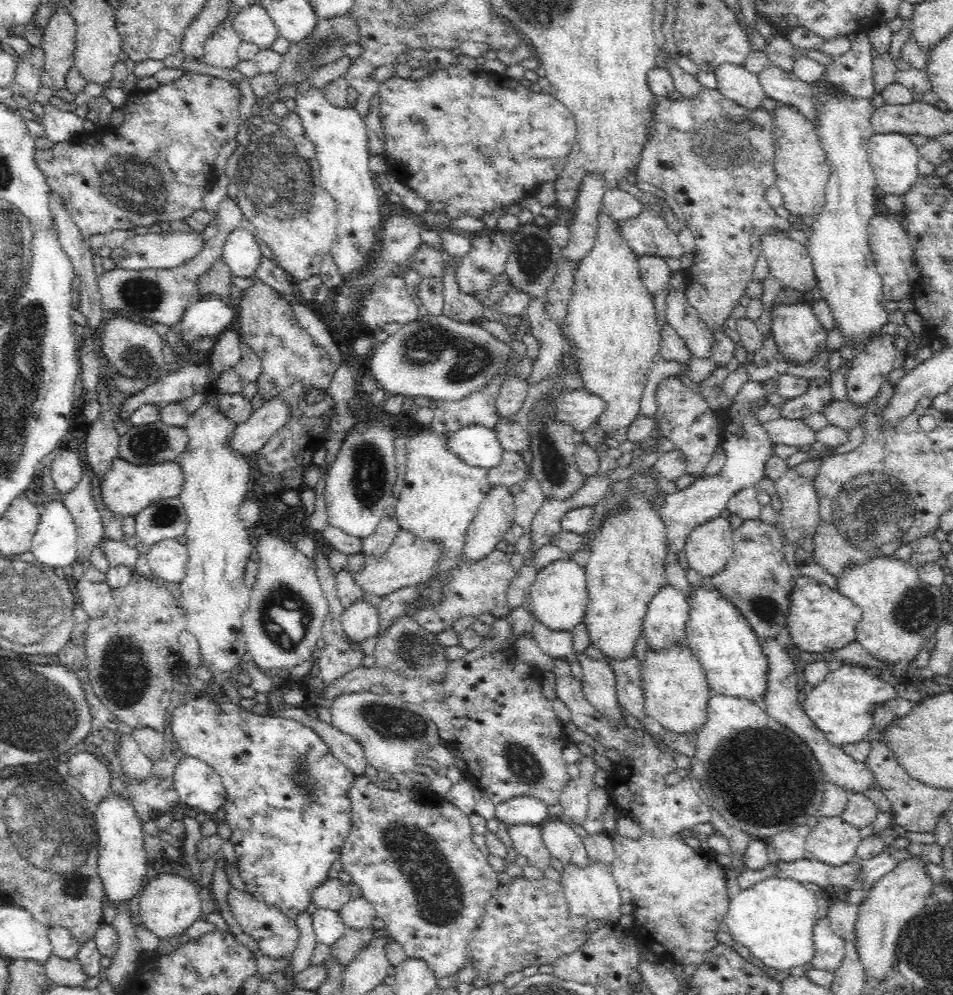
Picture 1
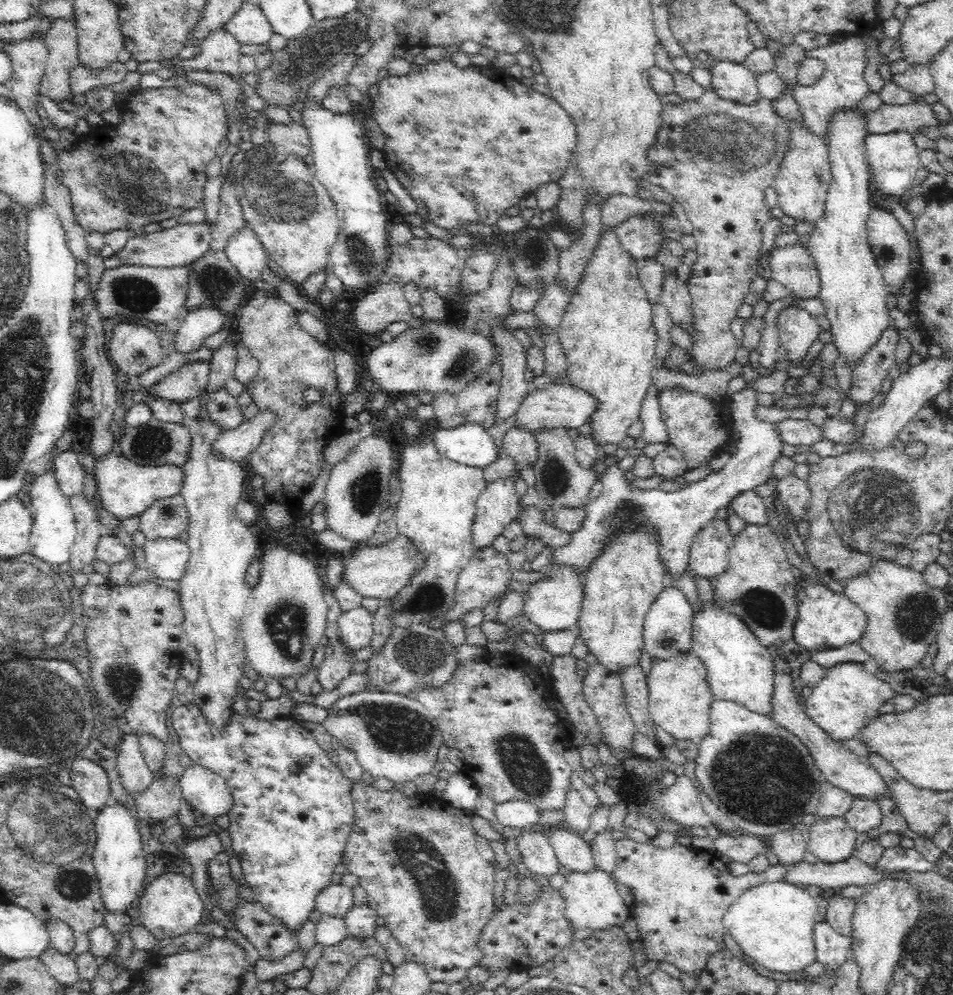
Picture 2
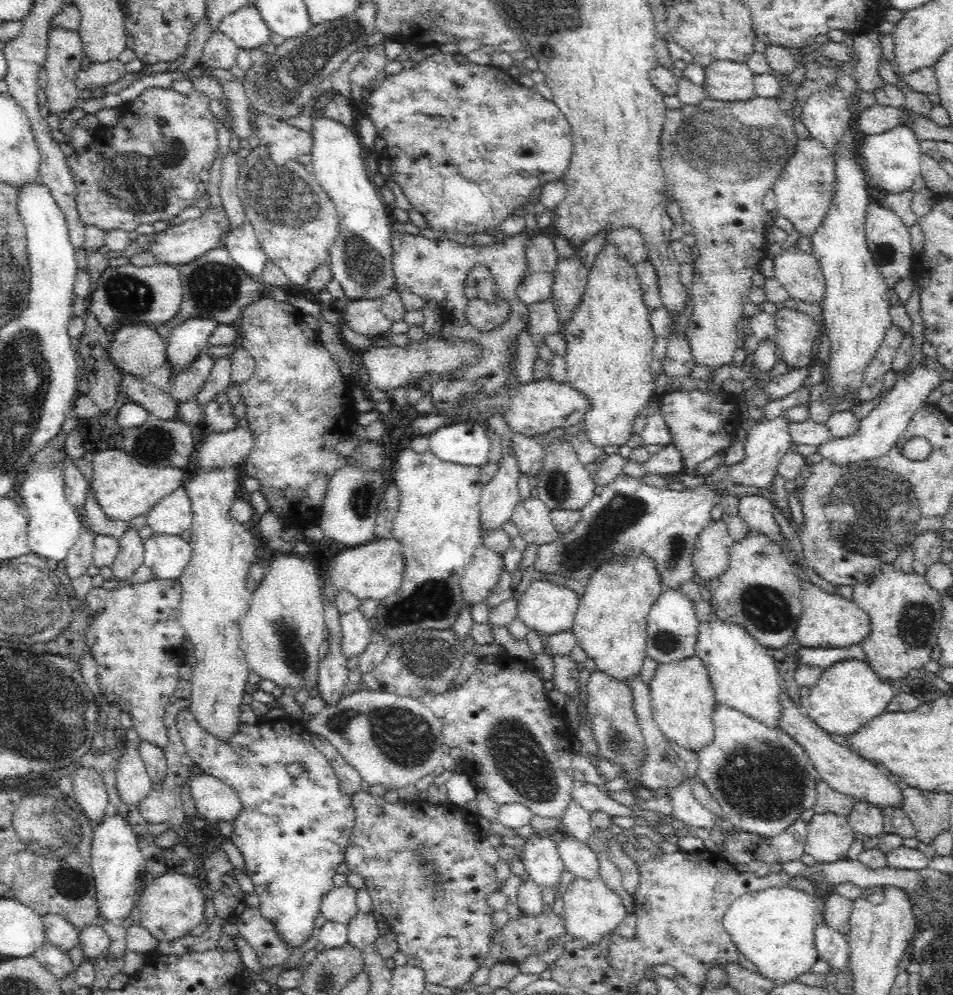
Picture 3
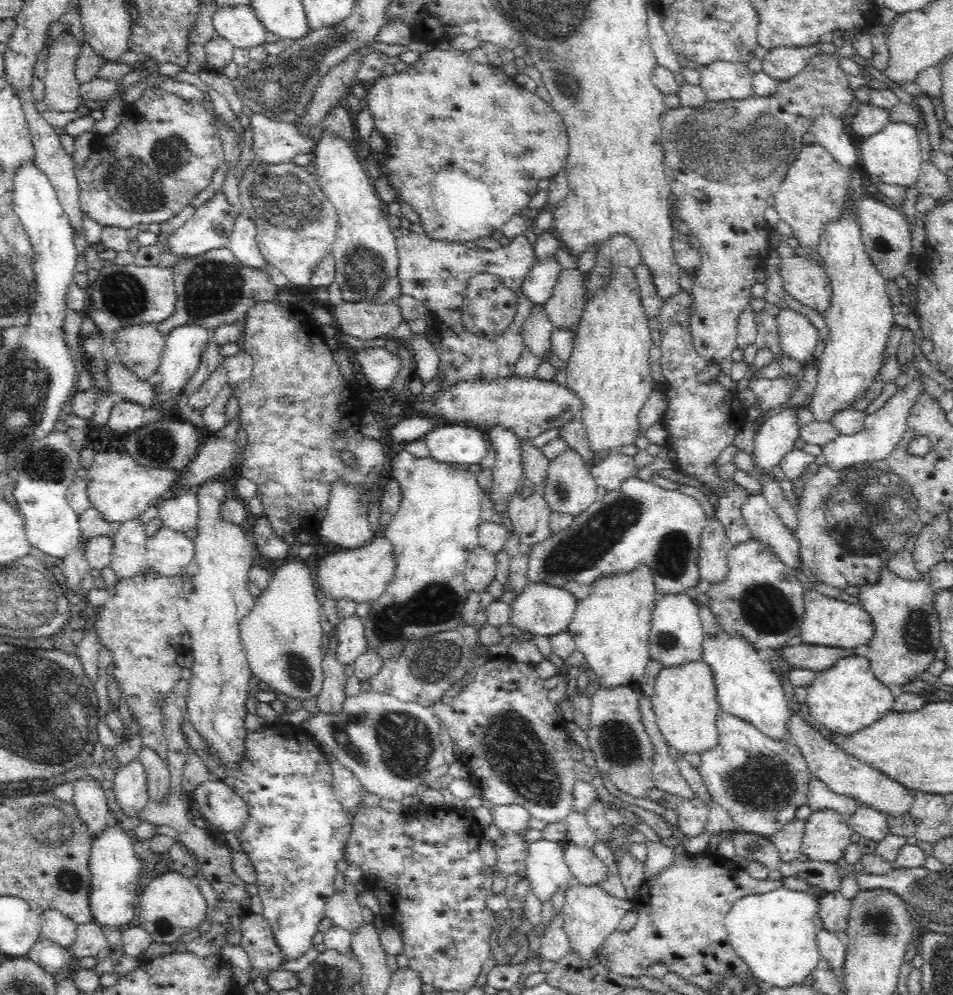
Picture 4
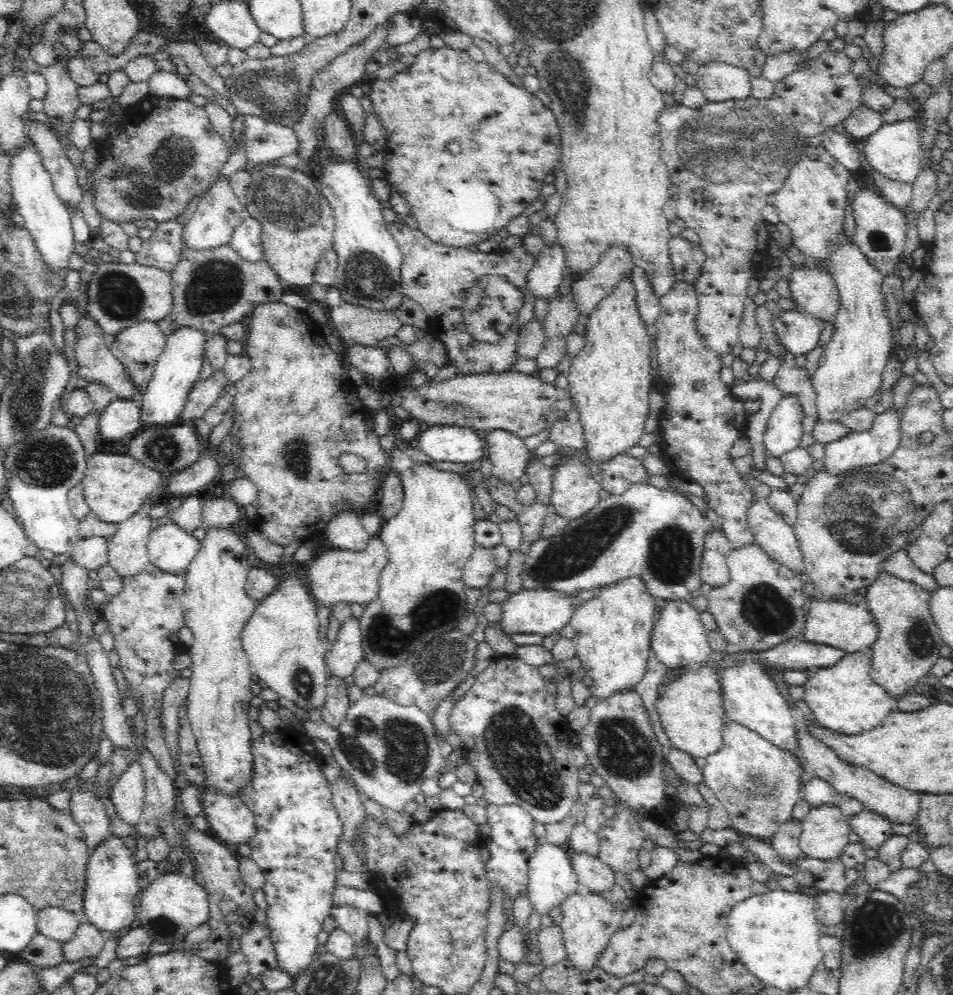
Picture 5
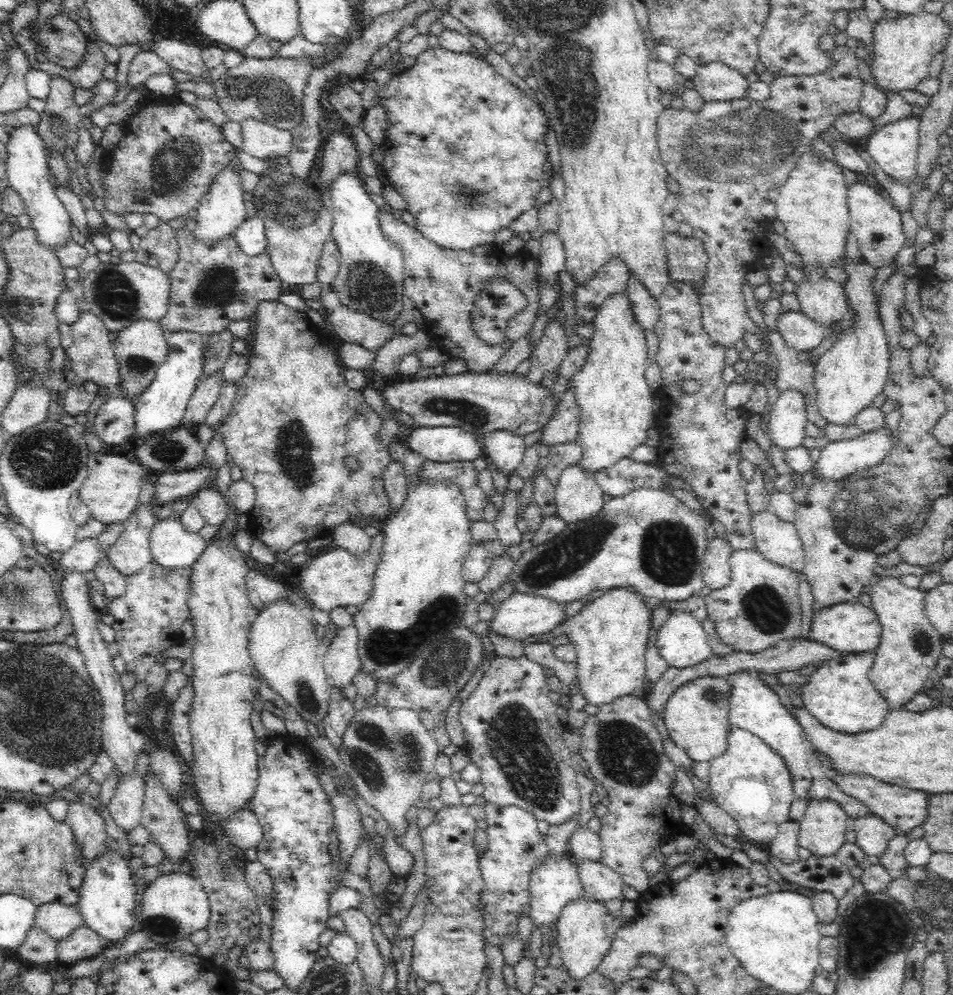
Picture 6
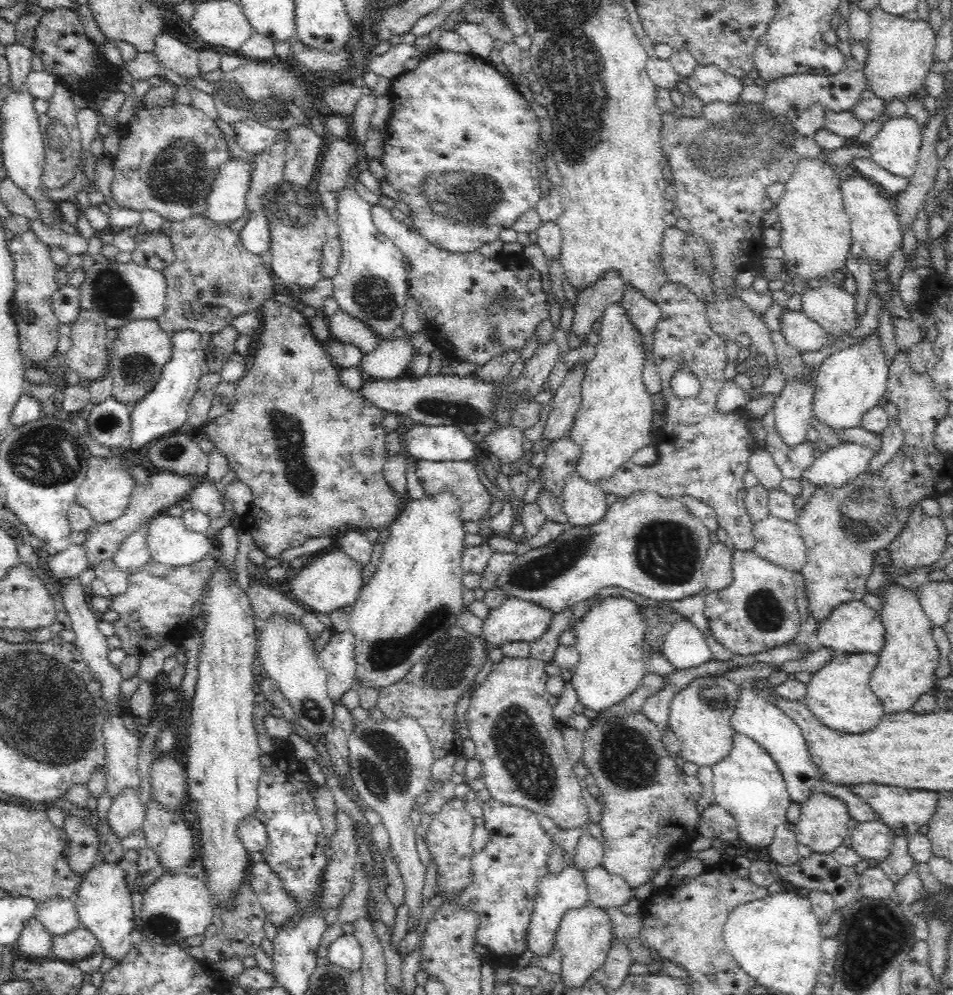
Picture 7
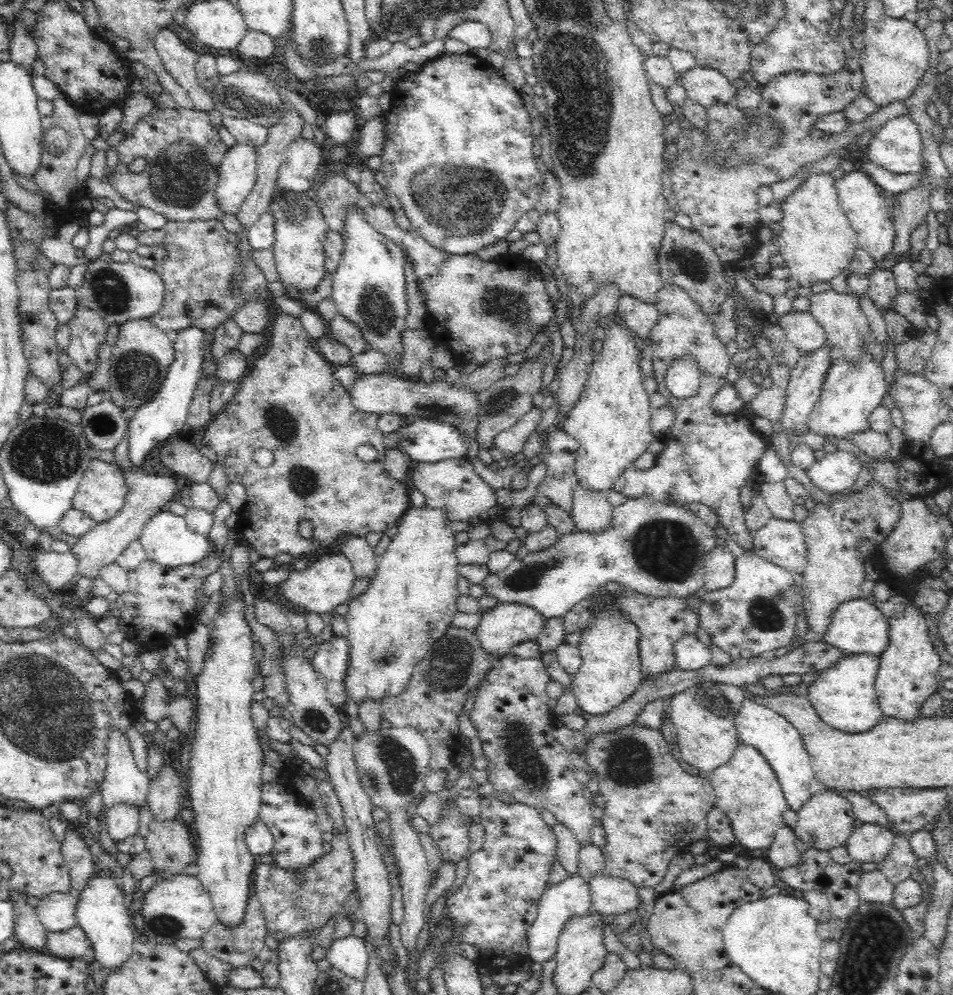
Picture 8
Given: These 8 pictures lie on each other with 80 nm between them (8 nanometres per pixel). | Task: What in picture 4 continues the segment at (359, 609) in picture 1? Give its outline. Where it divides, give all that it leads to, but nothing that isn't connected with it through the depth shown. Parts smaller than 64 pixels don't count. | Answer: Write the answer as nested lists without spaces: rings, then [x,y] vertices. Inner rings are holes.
[[[356,613],[341,618],[337,625],[337,635],[337,660],[345,667],[353,665],[368,648],[363,619],[360,619]]]

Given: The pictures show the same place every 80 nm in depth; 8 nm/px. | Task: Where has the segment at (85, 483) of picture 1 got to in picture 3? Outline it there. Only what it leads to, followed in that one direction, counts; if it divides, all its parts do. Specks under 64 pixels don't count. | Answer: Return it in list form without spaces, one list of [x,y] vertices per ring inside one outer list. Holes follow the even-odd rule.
[[[85,507],[76,508],[78,521],[82,524],[78,540],[72,545],[65,558],[65,574],[70,580],[84,574],[89,566],[92,566],[92,554],[94,554],[94,540],[97,535],[85,524]]]

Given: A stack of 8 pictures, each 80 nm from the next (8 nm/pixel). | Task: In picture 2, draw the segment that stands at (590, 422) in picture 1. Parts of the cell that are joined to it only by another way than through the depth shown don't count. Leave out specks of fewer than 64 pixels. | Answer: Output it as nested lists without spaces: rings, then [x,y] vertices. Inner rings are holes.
[[[547,385],[542,390],[530,389],[529,396],[524,400],[516,414],[516,426],[528,432],[538,432],[542,428],[573,428],[590,424],[596,415],[599,403],[594,396],[572,385]]]

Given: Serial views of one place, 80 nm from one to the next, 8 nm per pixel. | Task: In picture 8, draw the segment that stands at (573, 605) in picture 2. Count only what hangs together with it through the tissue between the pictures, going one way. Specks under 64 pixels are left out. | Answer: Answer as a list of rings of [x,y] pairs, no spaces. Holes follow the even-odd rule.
[[[499,602],[492,610],[482,613],[474,633],[488,654],[504,656],[512,645],[535,641],[546,619],[527,604]]]

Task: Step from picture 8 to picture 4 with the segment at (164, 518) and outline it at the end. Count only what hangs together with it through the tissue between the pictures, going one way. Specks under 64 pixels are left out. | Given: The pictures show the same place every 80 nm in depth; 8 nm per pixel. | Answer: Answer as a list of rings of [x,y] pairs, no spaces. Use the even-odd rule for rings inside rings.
[[[160,529],[156,534],[147,537],[145,557],[149,571],[166,578],[180,577],[184,569],[190,564],[195,553],[193,540],[184,533],[172,531],[172,529]]]

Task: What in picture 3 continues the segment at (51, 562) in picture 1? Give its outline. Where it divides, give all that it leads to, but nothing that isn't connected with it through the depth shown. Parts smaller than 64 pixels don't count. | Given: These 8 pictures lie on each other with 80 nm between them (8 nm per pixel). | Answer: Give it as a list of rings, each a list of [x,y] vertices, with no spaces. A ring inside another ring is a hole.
[[[52,441],[44,451],[39,451],[28,464],[29,469],[25,470],[19,492],[23,500],[22,506],[28,516],[27,543],[31,553],[37,554],[40,560],[54,560],[54,562],[65,560],[68,551],[78,540],[82,526],[78,521],[76,508],[67,501],[63,489],[62,458],[64,454],[66,452],[56,449]]]

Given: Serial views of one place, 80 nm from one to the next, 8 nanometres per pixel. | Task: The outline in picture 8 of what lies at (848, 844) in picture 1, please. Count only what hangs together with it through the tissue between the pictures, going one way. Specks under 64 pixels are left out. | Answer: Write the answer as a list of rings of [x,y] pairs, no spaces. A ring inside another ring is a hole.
[[[828,790],[816,793],[804,803],[797,812],[797,826],[794,832],[798,840],[802,840],[807,846],[820,851],[829,851],[832,848],[844,846],[854,830],[855,820],[853,808],[848,799],[834,790]]]

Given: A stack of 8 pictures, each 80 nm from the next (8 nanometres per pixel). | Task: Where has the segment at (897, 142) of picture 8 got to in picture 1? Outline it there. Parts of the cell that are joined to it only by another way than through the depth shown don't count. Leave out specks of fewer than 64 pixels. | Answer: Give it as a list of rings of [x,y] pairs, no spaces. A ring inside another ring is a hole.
[[[876,134],[870,138],[868,156],[871,169],[875,174],[878,188],[887,194],[902,194],[916,183],[918,178],[917,162],[920,158],[916,145],[913,145],[908,136],[902,134]]]

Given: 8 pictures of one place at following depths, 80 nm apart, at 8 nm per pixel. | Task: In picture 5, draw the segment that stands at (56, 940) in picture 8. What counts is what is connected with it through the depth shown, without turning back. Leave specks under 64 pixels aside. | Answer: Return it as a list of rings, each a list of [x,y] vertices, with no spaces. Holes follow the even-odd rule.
[[[84,920],[76,930],[74,937],[62,945],[64,960],[74,962],[83,958],[95,958],[107,942],[107,935],[94,924]]]

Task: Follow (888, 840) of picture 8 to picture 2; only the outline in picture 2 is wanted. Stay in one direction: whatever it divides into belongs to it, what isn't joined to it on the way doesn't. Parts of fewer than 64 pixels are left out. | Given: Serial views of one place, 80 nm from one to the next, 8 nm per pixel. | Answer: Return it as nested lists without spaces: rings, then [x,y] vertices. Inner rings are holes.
[[[852,796],[852,800],[851,807],[843,816],[848,826],[851,826],[857,833],[866,833],[878,828],[882,815],[876,800],[859,796]]]

